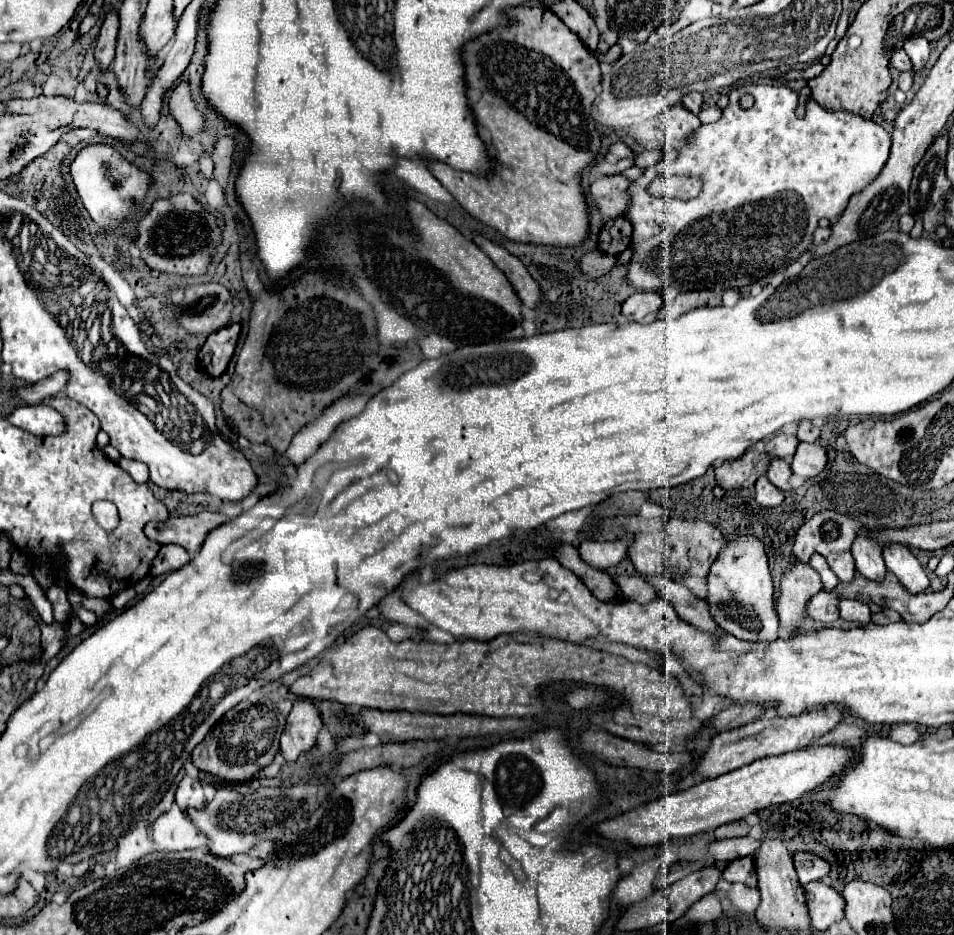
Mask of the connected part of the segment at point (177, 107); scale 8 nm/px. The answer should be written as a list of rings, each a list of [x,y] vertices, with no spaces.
[[[182,82],[170,96],[170,112],[176,118],[176,122],[182,126],[182,132],[190,138],[198,136],[198,130],[202,128],[202,116],[196,110],[196,104],[190,98],[188,82]]]

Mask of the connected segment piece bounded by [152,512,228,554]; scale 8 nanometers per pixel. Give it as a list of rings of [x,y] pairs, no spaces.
[[[200,512],[196,516],[178,516],[170,518],[166,524],[156,526],[156,534],[152,528],[152,538],[166,544],[176,542],[188,550],[188,554],[196,554],[210,530],[224,524],[228,516],[220,512]]]

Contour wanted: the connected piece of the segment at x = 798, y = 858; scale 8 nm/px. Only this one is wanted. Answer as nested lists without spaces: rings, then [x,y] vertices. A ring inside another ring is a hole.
[[[808,852],[796,854],[794,856],[794,866],[796,866],[798,878],[800,878],[802,884],[822,880],[830,874],[830,864],[824,858],[820,858],[816,854],[808,854]]]

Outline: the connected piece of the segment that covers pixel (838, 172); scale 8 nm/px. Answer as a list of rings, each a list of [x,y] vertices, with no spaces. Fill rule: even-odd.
[[[744,86],[744,88],[738,88],[734,92],[730,92],[730,104],[728,108],[724,110],[722,118],[714,124],[704,124],[696,130],[694,138],[690,140],[688,146],[682,146],[678,152],[678,160],[674,162],[668,162],[668,160],[662,160],[658,162],[656,166],[652,168],[646,168],[644,176],[640,176],[638,180],[632,182],[628,194],[632,198],[632,204],[630,208],[626,210],[624,216],[630,218],[632,226],[634,226],[634,234],[632,234],[632,244],[636,246],[636,252],[634,252],[634,258],[628,266],[628,280],[632,286],[636,288],[646,288],[646,290],[654,290],[654,292],[688,292],[688,290],[714,290],[714,292],[722,292],[726,288],[744,288],[744,286],[750,286],[758,280],[762,280],[764,276],[776,272],[776,270],[782,270],[786,266],[790,266],[794,260],[798,260],[812,244],[812,236],[814,236],[814,230],[818,228],[818,220],[820,218],[828,218],[830,222],[838,220],[840,214],[846,210],[848,206],[848,200],[850,196],[858,194],[868,182],[872,182],[880,170],[884,168],[884,162],[888,160],[888,154],[890,154],[890,134],[876,122],[866,122],[864,118],[860,116],[854,116],[850,112],[830,112],[826,108],[822,108],[818,102],[808,102],[806,104],[806,114],[804,118],[798,118],[796,116],[796,106],[798,106],[798,94],[794,90],[790,90],[788,86]],[[744,94],[750,94],[754,96],[754,106],[752,108],[740,108],[740,98]],[[658,174],[664,174],[664,176],[674,176],[674,174],[688,174],[688,176],[700,176],[704,186],[702,186],[702,194],[694,200],[662,200],[662,198],[654,198],[648,194],[648,186],[650,182],[658,176]]]

